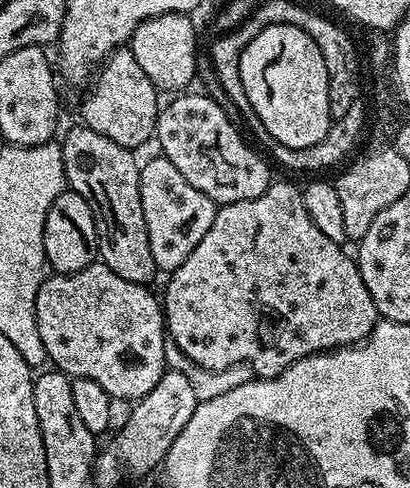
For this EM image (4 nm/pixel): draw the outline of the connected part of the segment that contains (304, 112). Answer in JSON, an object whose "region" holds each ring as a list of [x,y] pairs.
{"region":[[[277,23],[268,25],[242,50],[239,61],[240,81],[244,93],[248,93],[248,101],[252,101],[252,109],[256,113],[258,122],[268,129],[273,142],[283,143],[286,149],[304,149],[316,145],[330,132],[330,78],[324,57],[304,33],[304,29],[296,29],[292,25]]]}

